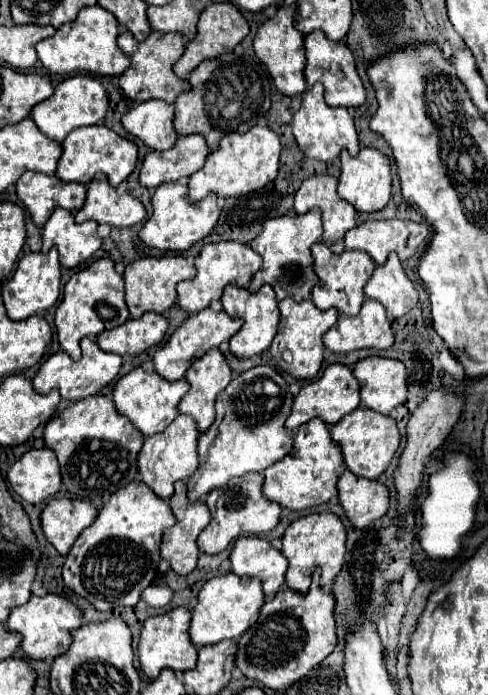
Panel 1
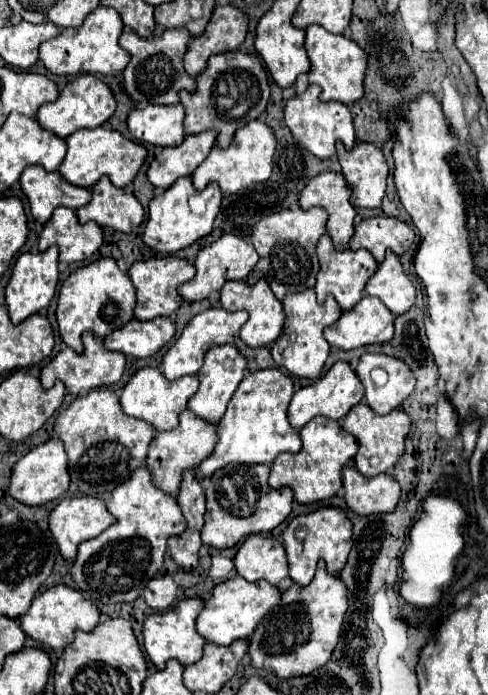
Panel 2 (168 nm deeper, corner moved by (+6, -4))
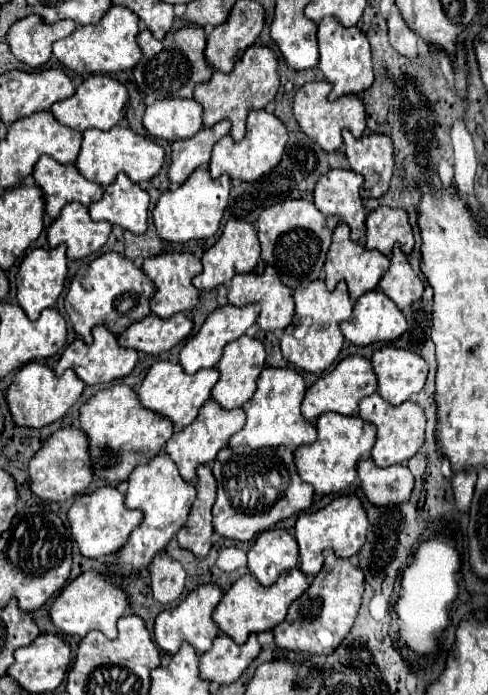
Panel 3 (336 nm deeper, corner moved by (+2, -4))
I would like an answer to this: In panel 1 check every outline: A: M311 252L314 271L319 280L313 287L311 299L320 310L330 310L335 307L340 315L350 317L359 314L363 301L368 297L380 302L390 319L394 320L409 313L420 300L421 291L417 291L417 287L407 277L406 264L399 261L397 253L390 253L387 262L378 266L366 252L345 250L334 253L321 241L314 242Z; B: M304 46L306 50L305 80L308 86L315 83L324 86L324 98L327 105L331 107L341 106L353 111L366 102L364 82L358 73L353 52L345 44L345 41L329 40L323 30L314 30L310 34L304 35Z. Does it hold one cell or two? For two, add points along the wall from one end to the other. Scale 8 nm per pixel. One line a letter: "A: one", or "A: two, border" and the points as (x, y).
A: two, border (376, 265), (363, 286), (363, 293), (366, 296)
B: one

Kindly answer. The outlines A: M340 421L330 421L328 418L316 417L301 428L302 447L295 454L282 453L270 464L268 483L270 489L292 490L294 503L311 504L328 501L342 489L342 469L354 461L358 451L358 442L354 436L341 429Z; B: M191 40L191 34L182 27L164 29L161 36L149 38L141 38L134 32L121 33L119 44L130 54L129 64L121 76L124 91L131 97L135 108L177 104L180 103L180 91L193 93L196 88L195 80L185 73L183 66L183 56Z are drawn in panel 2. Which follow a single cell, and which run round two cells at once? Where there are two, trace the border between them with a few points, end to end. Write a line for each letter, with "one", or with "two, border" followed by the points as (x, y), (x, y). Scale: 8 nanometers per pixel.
A: one
B: one

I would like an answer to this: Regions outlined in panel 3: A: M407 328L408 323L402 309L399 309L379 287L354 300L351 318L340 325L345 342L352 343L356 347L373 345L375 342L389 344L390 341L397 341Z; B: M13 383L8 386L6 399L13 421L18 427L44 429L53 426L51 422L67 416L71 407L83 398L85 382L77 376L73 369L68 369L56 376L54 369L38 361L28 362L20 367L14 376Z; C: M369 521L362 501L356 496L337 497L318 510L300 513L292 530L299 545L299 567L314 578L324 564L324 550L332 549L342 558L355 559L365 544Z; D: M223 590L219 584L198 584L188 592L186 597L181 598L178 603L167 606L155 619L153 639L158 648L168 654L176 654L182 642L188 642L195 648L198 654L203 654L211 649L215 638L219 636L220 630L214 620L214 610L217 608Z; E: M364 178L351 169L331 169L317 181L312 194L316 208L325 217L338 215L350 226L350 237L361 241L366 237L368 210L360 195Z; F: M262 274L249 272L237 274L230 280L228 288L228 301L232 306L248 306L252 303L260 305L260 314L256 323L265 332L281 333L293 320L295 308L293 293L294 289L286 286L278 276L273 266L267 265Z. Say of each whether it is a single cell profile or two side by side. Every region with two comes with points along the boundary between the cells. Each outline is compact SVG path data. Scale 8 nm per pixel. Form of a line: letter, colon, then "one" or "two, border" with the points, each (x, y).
A: one
B: one
C: one
D: one
E: one
F: one

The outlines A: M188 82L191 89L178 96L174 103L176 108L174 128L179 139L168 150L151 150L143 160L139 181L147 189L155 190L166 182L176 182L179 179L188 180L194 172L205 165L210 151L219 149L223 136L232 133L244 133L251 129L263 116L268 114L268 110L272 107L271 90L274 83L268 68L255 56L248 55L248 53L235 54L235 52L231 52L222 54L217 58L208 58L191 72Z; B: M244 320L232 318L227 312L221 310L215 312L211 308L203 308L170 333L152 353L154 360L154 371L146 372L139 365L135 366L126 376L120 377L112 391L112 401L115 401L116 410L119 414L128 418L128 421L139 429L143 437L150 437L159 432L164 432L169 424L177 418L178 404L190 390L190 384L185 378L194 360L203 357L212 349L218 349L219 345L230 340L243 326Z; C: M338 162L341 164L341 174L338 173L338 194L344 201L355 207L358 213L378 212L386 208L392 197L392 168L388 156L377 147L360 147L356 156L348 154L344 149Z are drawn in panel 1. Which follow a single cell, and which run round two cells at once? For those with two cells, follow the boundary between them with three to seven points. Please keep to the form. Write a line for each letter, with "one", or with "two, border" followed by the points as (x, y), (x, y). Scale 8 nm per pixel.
A: two, border (179, 136), (199, 133), (206, 140), (210, 150)
B: two, border (154, 371), (165, 380), (173, 381), (184, 377)
C: one

